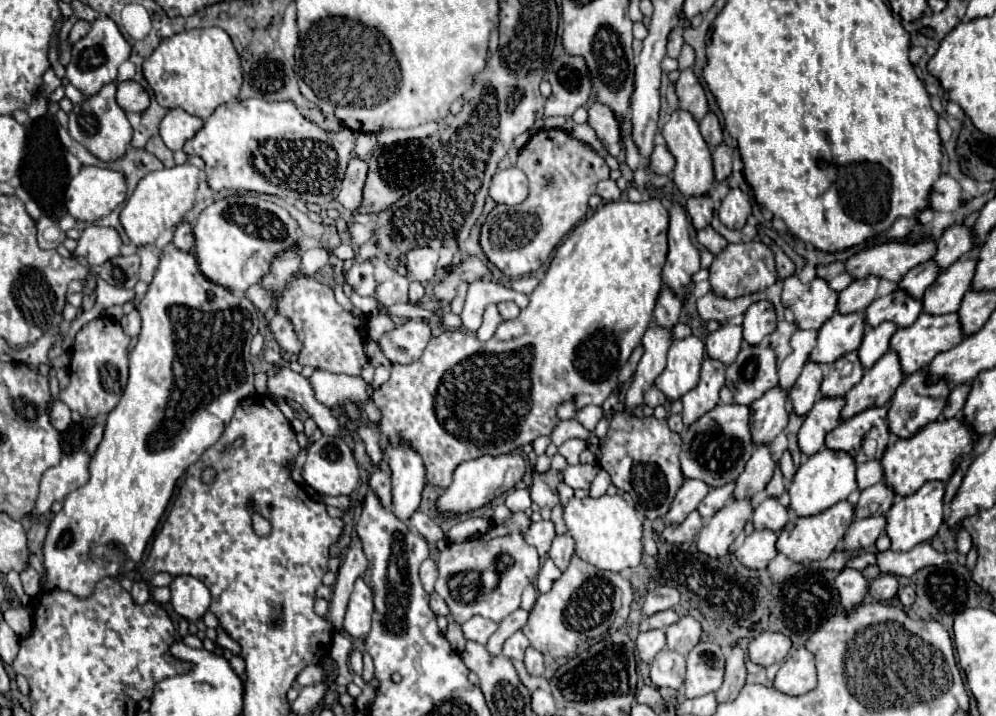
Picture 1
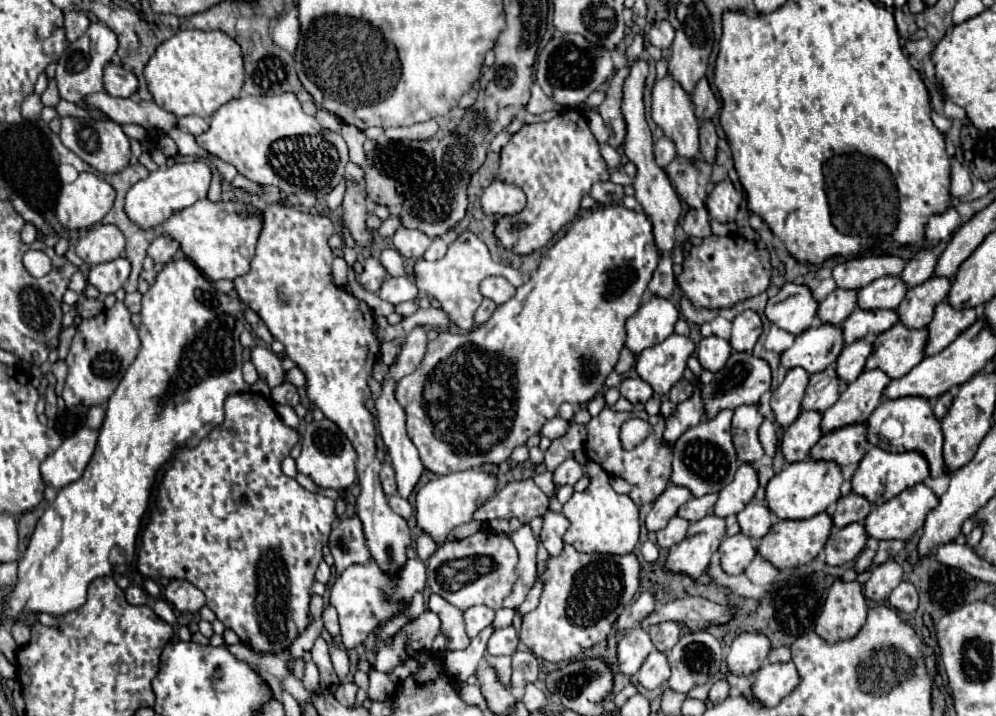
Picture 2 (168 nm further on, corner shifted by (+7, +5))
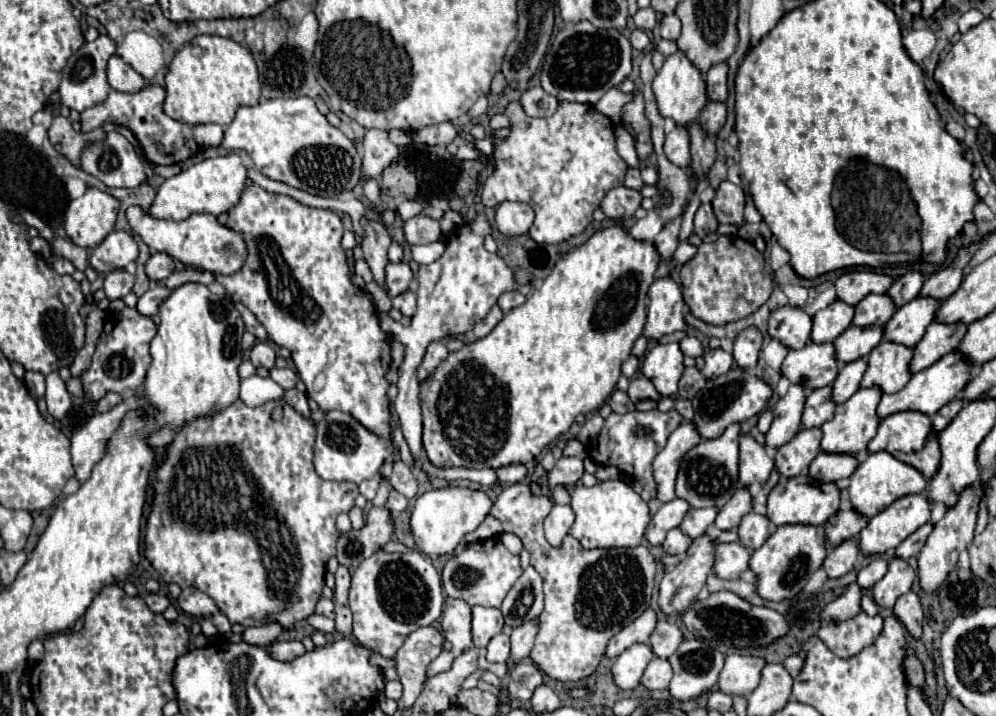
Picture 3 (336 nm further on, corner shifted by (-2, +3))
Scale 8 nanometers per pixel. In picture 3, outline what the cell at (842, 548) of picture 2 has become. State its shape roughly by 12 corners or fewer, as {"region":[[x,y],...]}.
{"region":[[857,541],[829,549],[823,569],[839,579],[859,557]]}

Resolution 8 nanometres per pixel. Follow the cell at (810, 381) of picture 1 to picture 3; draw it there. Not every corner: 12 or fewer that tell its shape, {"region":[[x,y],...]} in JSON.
{"region":[[803,385],[773,407],[765,447],[779,449],[801,429]]}

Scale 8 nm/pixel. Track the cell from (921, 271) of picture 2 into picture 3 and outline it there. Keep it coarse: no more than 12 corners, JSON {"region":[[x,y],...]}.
{"region":[[905,273],[887,291],[901,305],[913,301],[923,287],[921,273]]}

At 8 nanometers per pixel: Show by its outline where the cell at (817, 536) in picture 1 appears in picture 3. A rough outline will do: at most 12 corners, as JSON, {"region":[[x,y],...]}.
{"region":[[781,525],[751,555],[757,595],[795,599],[825,559],[825,531]]}

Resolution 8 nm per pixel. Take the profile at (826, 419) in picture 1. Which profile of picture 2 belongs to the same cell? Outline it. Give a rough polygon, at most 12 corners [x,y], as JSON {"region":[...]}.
{"region":[[800,411],[784,431],[788,463],[808,459],[822,437],[822,413]]}

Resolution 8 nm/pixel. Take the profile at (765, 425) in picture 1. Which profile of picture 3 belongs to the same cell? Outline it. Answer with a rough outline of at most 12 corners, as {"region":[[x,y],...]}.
{"region":[[751,435],[739,443],[739,483],[765,483],[775,463]]}

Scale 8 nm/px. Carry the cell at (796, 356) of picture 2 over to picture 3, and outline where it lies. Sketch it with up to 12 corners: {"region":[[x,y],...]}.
{"region":[[833,343],[791,349],[781,375],[805,389],[835,381]]}

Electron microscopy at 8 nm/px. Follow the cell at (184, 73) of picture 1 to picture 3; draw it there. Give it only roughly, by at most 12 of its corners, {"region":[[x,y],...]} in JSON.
{"region":[[199,35],[175,53],[165,113],[229,125],[259,103],[247,47]]}

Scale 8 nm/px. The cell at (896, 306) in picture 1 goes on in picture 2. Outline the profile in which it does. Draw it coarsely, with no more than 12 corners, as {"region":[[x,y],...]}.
{"region":[[856,307],[842,323],[844,341],[876,337],[898,323],[894,309]]}

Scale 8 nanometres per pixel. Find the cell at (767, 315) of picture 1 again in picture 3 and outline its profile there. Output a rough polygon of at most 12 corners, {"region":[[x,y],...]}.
{"region":[[755,327],[741,331],[733,347],[743,369],[757,365],[763,337]]}

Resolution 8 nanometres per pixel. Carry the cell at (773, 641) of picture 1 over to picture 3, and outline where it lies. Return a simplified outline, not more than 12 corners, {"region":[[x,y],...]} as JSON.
{"region":[[729,655],[719,691],[749,697],[759,683],[761,657]]}

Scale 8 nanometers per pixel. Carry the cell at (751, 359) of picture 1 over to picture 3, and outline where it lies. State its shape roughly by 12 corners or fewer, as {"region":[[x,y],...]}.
{"region":[[733,367],[693,399],[691,423],[715,439],[765,407],[771,387]]}

